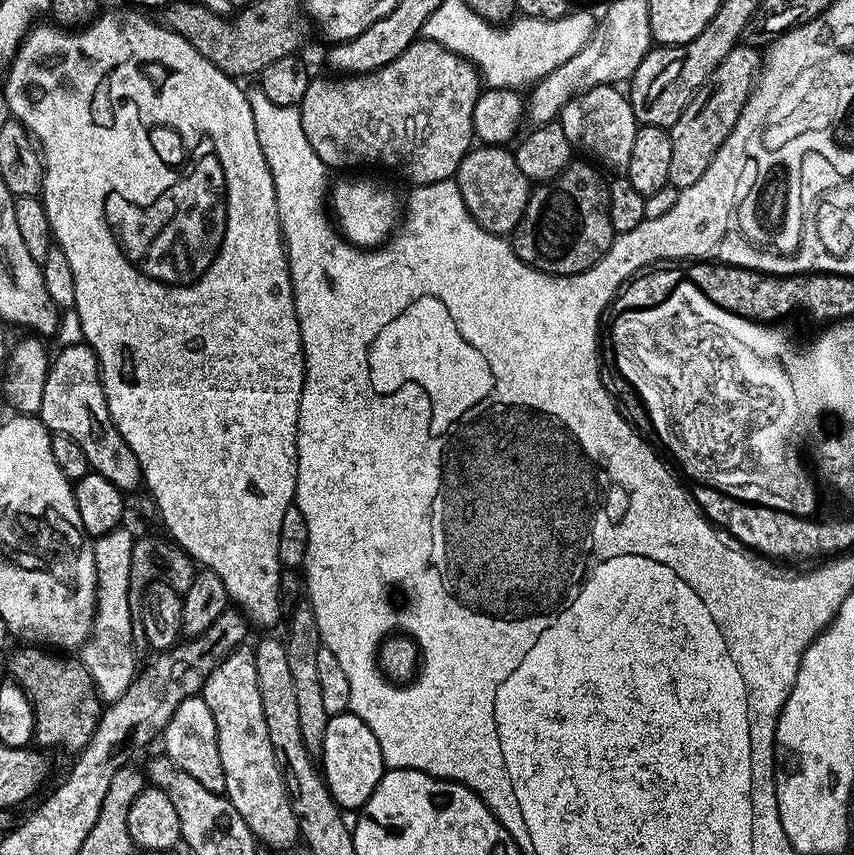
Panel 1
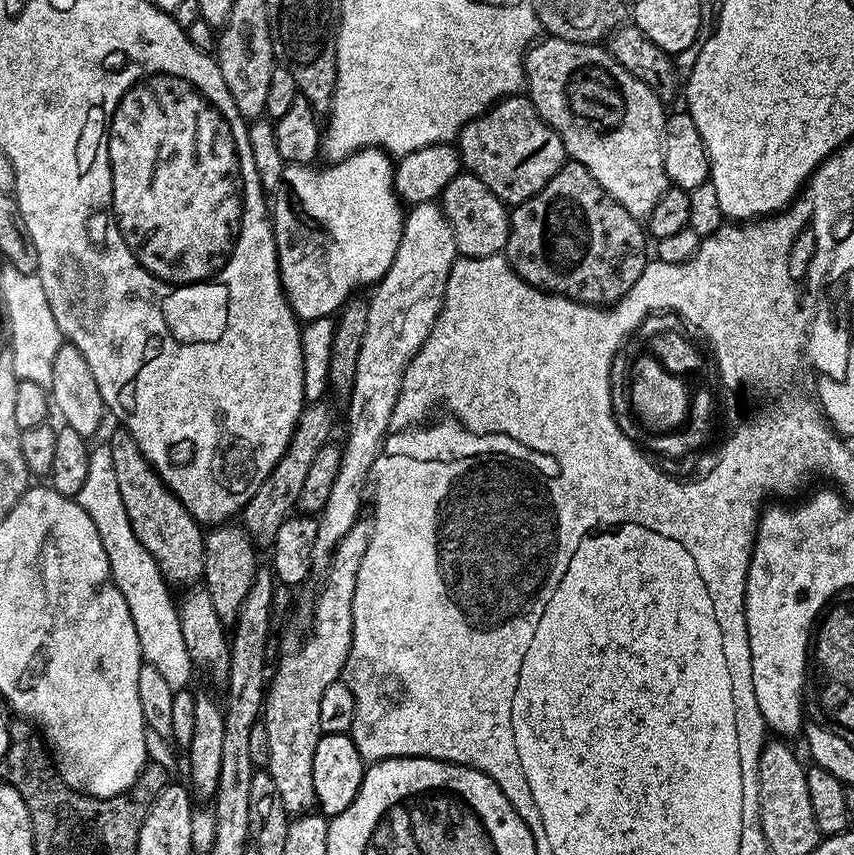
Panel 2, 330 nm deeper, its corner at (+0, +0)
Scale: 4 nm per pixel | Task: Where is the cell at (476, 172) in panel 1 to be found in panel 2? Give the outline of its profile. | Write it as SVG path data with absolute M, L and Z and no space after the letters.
M464 170L448 183L438 198L450 226L454 230L456 246L461 257L482 258L503 253L508 247L509 209L472 172Z

